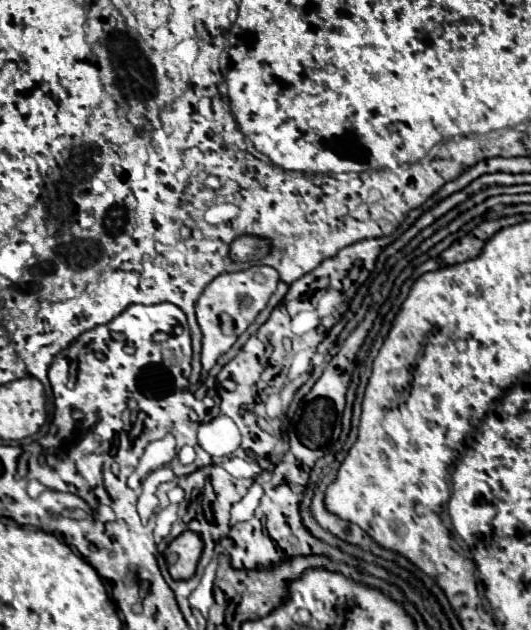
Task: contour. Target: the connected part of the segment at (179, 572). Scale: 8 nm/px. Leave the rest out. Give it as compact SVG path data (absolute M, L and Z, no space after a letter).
M183 532L163 552L173 580L189 580L195 574L197 562L203 552L203 542L195 532Z

